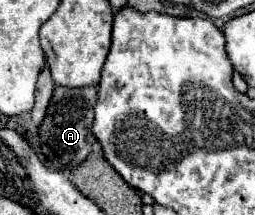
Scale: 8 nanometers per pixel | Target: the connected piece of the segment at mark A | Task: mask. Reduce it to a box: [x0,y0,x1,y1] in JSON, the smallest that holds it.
[37,86,95,172]

